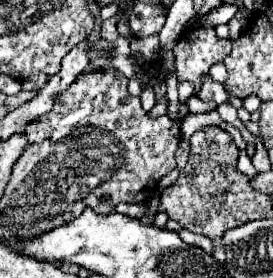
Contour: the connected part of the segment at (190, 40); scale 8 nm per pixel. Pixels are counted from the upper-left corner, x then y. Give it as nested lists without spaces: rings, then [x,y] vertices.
[[[197,26],[184,33],[184,39],[174,47],[174,73],[178,81],[192,81],[196,91],[200,77],[230,53],[230,39],[216,37],[214,28]]]

